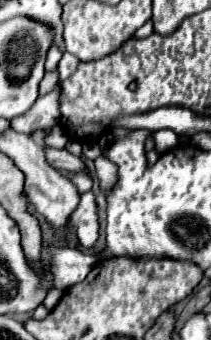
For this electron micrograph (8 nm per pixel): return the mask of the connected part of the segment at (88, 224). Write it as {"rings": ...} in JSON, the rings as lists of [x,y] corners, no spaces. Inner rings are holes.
{"rings":[[[83,192],[77,208],[69,216],[69,224],[77,230],[79,240],[93,248],[99,236],[99,222],[97,222],[97,206],[95,206],[95,196],[93,192]]]}

